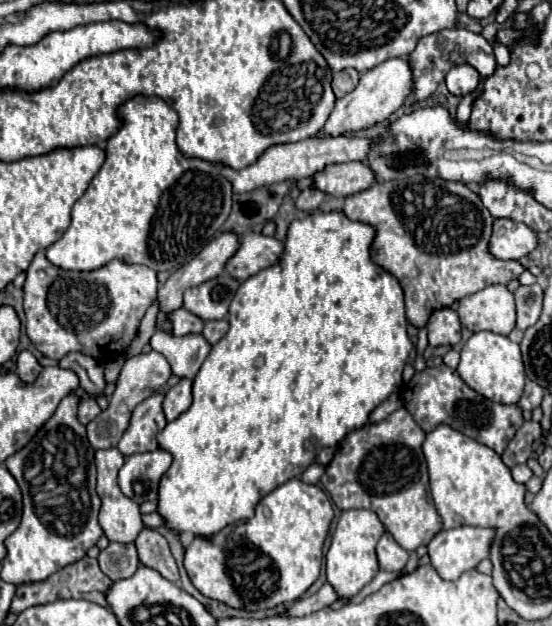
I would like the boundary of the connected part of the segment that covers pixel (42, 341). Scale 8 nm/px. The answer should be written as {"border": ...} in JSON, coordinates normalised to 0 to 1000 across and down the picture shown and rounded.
{"border":[[[69,401],[47,433],[47,452],[43,452],[47,532],[54,545],[65,551],[65,558],[91,573],[112,573],[127,561],[145,561],[152,567],[170,570],[181,580],[196,580],[199,573],[221,567],[246,538],[250,519],[264,494],[283,478],[283,462],[286,462],[283,436],[261,423],[232,423],[217,414],[207,414],[203,420],[159,436],[116,433],[94,423],[83,414],[80,401]]]}

